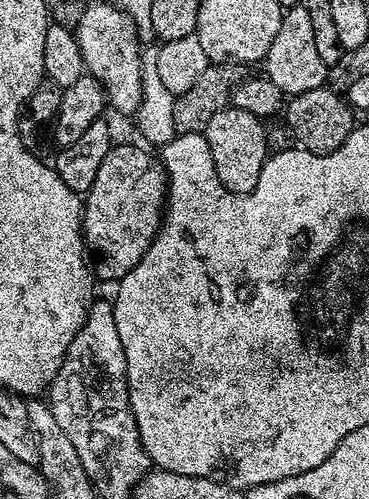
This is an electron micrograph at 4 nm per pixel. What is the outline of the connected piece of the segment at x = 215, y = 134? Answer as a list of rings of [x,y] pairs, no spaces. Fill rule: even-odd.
[[[229,104],[214,112],[210,124],[202,131],[202,141],[210,148],[214,160],[214,172],[218,172],[218,180],[231,194],[249,194],[258,184],[264,161],[270,156],[264,126],[265,123],[250,112]]]

